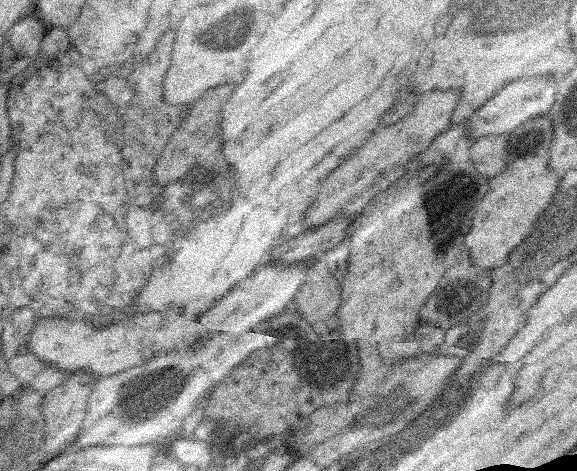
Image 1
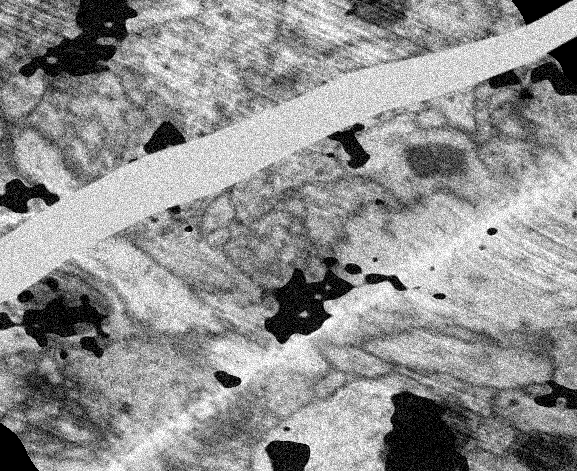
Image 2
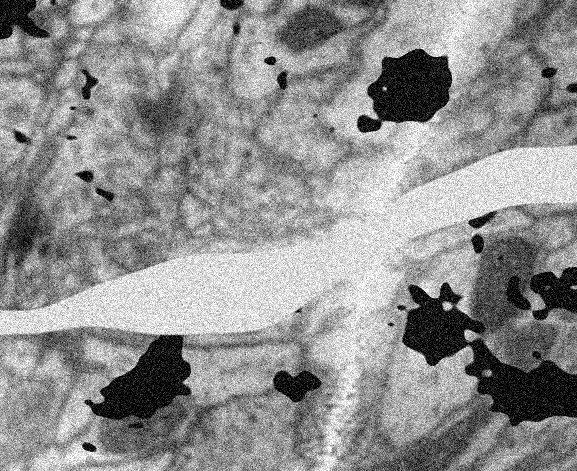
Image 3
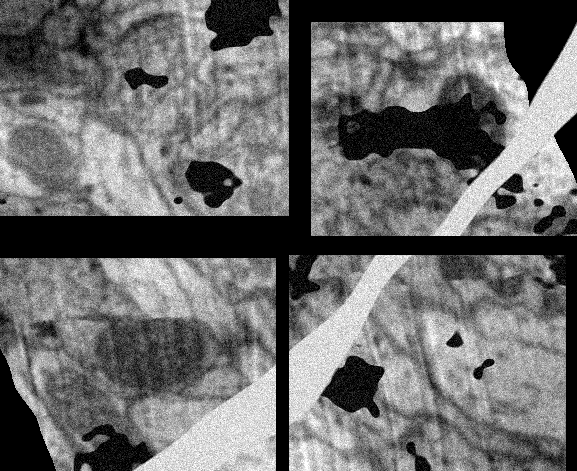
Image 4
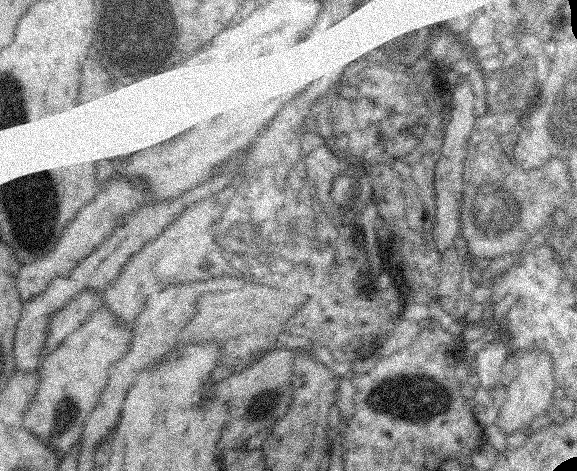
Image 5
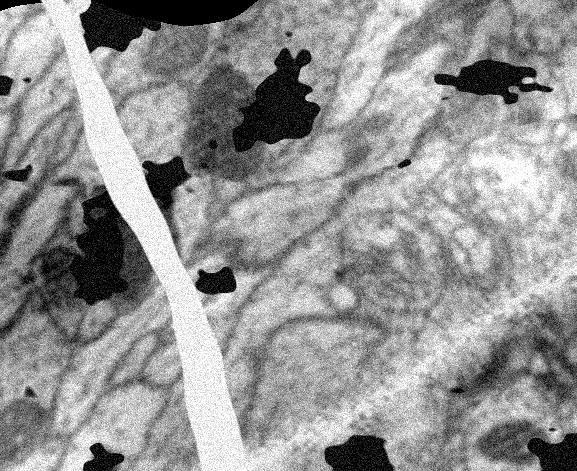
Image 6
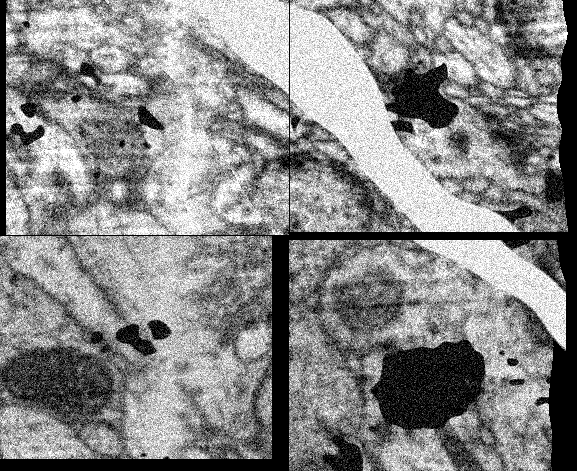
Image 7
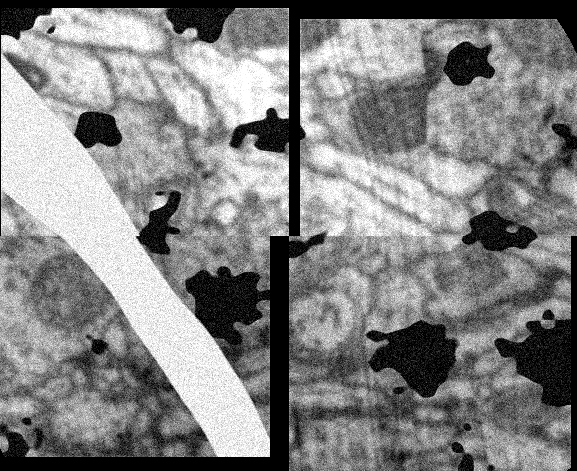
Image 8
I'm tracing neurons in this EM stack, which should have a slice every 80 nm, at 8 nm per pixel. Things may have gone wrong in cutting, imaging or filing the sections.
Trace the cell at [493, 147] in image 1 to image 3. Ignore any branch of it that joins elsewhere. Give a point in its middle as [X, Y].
[556, 230]

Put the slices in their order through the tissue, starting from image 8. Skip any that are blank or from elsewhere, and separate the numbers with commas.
8, 7, 6, 5, 4, 3, 2, 1

